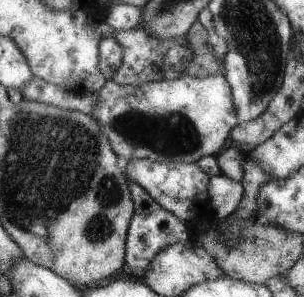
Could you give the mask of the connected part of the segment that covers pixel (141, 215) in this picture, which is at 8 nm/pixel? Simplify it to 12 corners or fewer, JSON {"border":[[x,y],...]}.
{"border":[[127,178],[133,211],[123,262],[142,280],[154,255],[186,240],[183,222]]}

